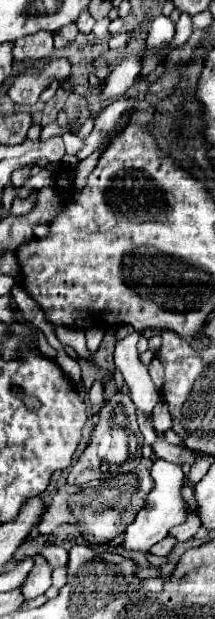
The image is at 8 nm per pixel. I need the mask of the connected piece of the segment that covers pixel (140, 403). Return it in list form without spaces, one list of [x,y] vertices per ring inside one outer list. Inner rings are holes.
[[[146,329],[142,333],[134,331],[134,333],[126,335],[124,339],[120,339],[116,343],[116,351],[114,351],[116,369],[122,371],[124,381],[130,387],[132,401],[136,403],[136,409],[140,409],[146,415],[146,423],[152,425],[152,427],[154,427],[154,415],[152,415],[152,411],[154,411],[154,407],[158,403],[158,389],[152,383],[152,379],[148,375],[148,369],[142,365],[142,361],[138,357],[136,343],[138,343],[140,335],[152,337],[154,333],[160,333],[160,331],[152,331],[152,329]]]

